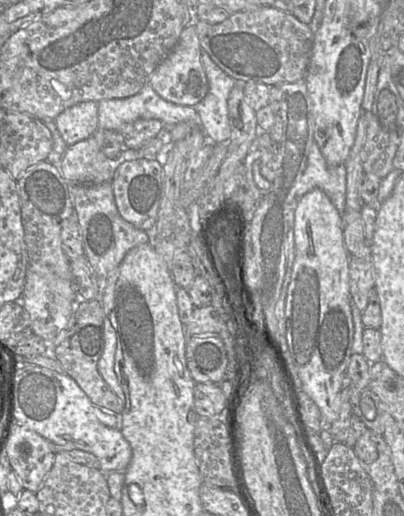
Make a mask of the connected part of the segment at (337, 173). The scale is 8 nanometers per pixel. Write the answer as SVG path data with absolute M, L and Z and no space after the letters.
M316 143L310 147L307 166L297 183L297 197L302 197L314 188L322 190L340 214L346 211L345 168L342 164L338 166L329 165Z

